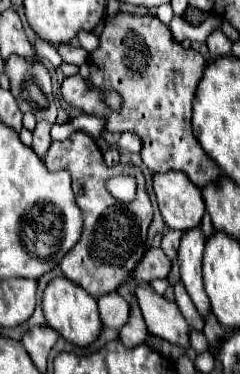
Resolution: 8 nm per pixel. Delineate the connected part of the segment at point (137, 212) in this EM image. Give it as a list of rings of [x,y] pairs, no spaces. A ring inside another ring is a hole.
[[[73,133],[63,143],[53,141],[45,157],[45,165],[49,171],[67,169],[71,173],[75,199],[83,215],[81,237],[59,265],[63,275],[75,281],[77,285],[81,285],[93,297],[101,297],[105,293],[117,291],[117,287],[125,281],[127,273],[143,257],[147,227],[153,219],[153,209],[151,209],[151,201],[145,189],[145,179],[143,179],[141,169],[137,169],[135,165],[107,167],[95,139],[91,139],[85,133]],[[117,175],[135,177],[137,195],[133,201],[123,203],[107,191],[107,179],[117,177]]]

